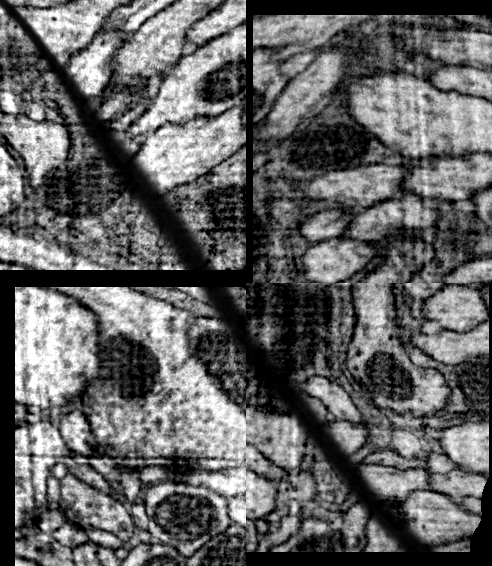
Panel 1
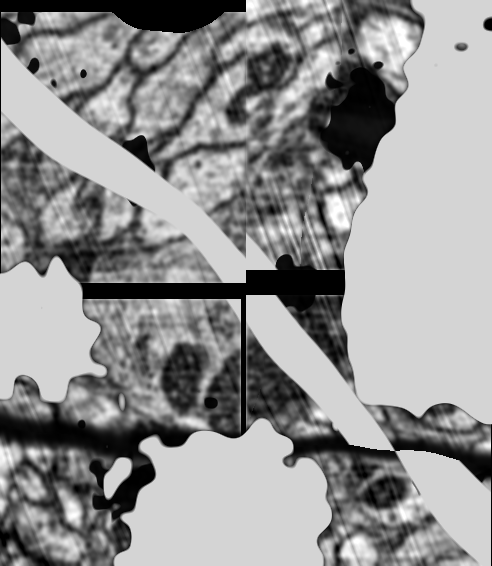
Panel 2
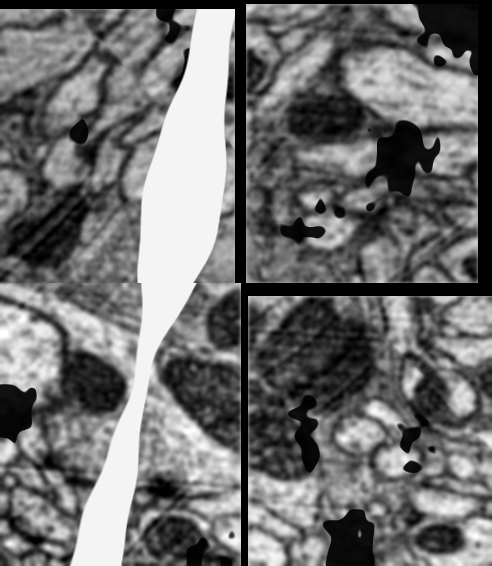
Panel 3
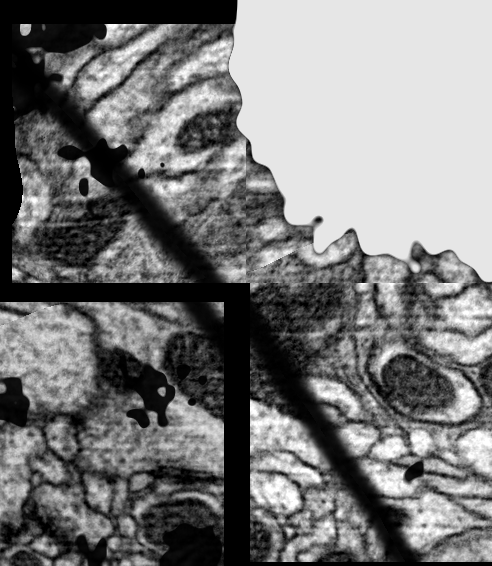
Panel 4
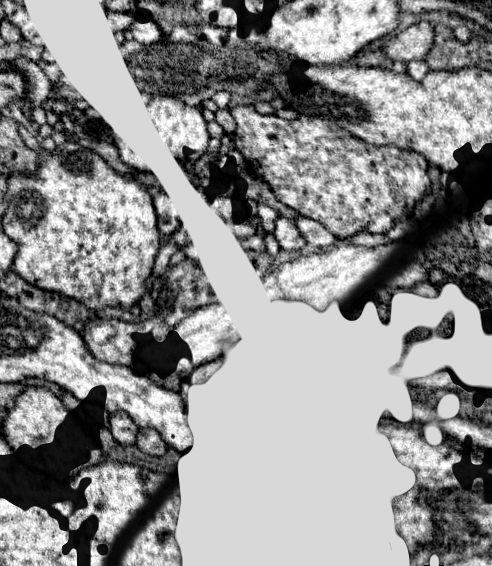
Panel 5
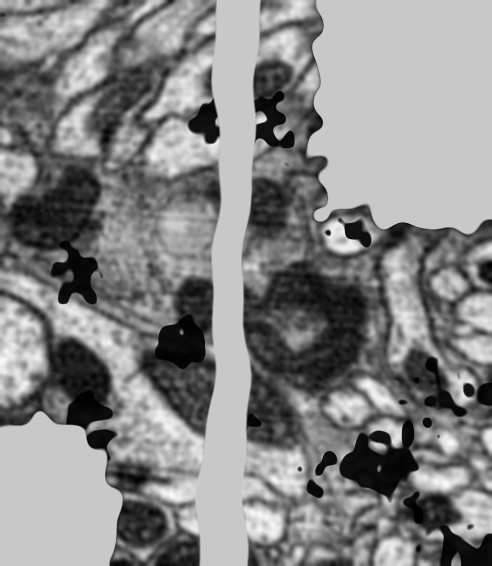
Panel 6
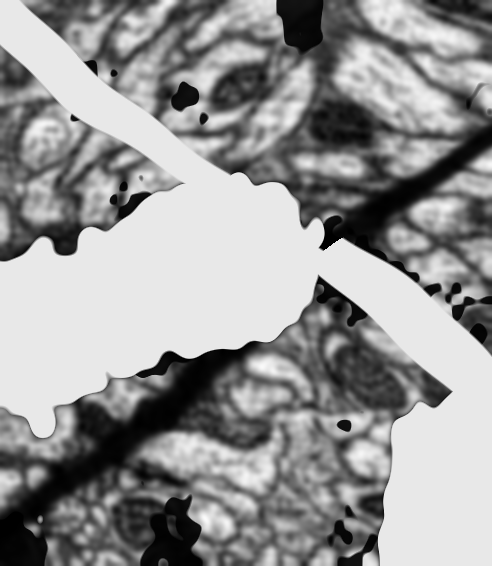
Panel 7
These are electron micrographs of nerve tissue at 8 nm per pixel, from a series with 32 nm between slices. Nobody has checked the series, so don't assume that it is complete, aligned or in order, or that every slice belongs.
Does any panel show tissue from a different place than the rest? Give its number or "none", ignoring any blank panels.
5

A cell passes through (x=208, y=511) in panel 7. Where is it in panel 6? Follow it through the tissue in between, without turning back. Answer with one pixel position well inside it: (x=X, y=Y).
(x=264, y=523)

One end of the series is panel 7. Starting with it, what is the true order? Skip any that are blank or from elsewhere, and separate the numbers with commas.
7, 4, 2, 3, 1, 6

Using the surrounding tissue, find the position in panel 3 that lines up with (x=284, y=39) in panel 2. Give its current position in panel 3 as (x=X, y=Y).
(x=258, y=47)

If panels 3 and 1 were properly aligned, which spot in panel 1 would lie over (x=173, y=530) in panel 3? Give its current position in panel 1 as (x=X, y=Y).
(x=190, y=508)

